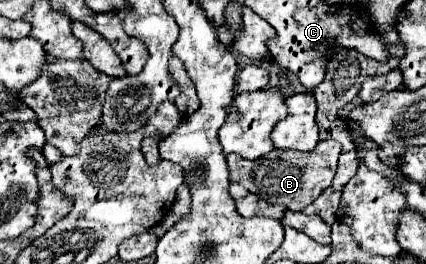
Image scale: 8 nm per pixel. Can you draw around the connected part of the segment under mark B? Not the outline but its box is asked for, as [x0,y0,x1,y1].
[227,139,342,211]

